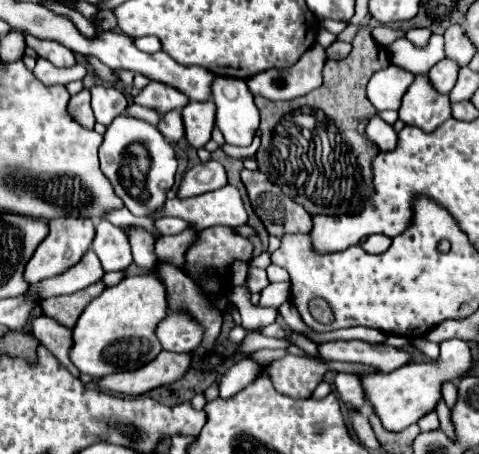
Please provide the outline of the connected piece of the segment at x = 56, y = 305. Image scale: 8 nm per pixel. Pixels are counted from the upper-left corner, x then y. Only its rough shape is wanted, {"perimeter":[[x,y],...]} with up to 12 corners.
{"perimeter":[[104,281],[80,293],[48,297],[42,313],[72,329],[84,307],[106,289]]}

